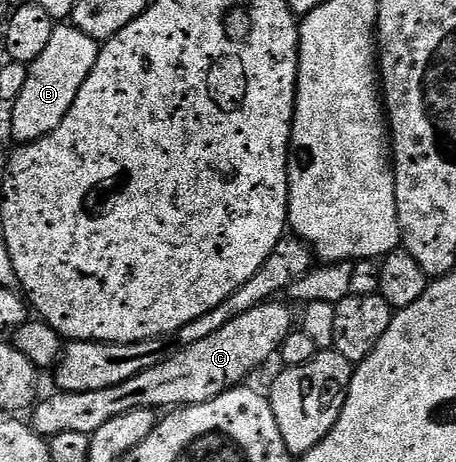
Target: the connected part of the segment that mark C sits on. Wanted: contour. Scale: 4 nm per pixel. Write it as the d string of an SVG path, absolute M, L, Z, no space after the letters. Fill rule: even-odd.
M266 302L264 304L257 304L251 310L247 310L243 314L239 314L235 318L231 318L231 322L227 322L227 326L222 326L220 330L215 330L215 334L210 334L208 338L202 338L200 342L195 342L191 346L187 346L187 350L179 350L179 354L175 354L172 358L167 358L167 362L163 362L159 366L155 366L152 370L143 370L143 374L135 374L135 378L127 378L127 382L119 382L119 386L107 386L107 390L87 390L86 392L62 392L60 390L54 391L54 396L49 396L38 399L35 407L32 409L31 426L41 436L52 438L59 434L87 434L92 436L95 430L99 430L99 426L103 426L106 422L111 422L111 418L119 418L119 414L127 414L127 410L139 410L140 408L152 408L154 410L172 410L180 408L186 404L202 404L203 402L211 402L215 398L219 398L219 394L223 394L229 388L235 388L246 383L245 380L252 374L256 368L261 368L269 359L276 357L281 351L281 344L287 338L287 334L294 331L295 324L293 324L293 312L288 308L290 305L277 304L278 302Z

